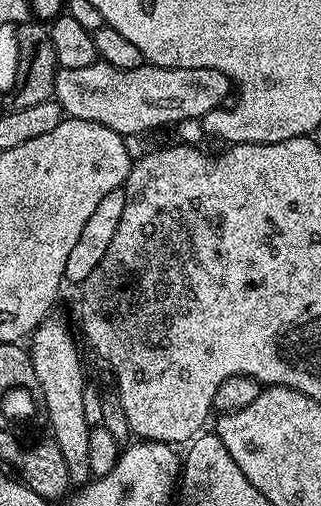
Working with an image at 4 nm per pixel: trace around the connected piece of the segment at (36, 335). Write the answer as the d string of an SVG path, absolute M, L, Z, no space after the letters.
M48 316L34 330L29 343L32 368L36 368L36 380L44 392L44 418L50 421L49 437L60 444L64 462L68 464L68 476L75 487L84 486L91 481L91 459L88 456L88 436L92 427L84 416L84 396L88 392L86 374L82 371L82 354L78 342L70 331L70 326L62 318Z

